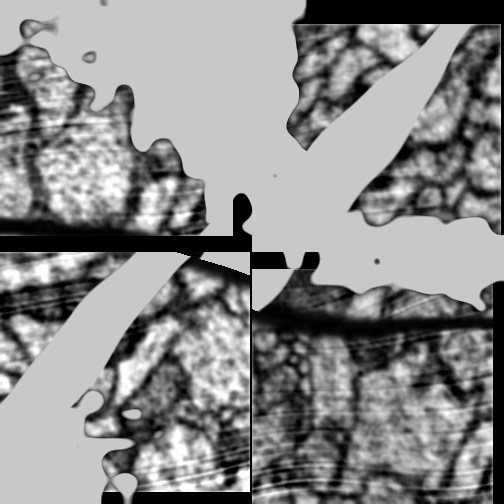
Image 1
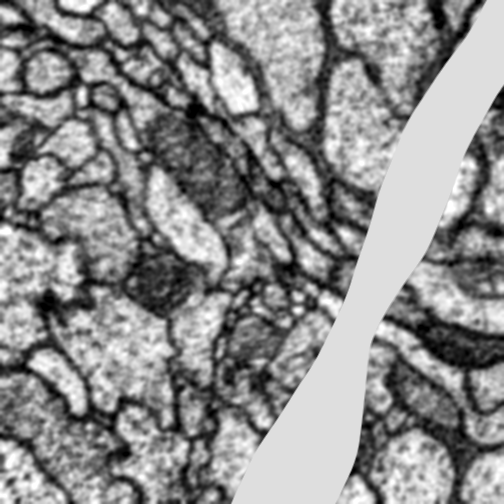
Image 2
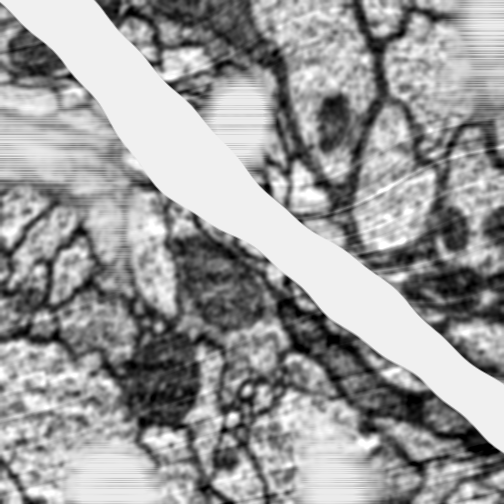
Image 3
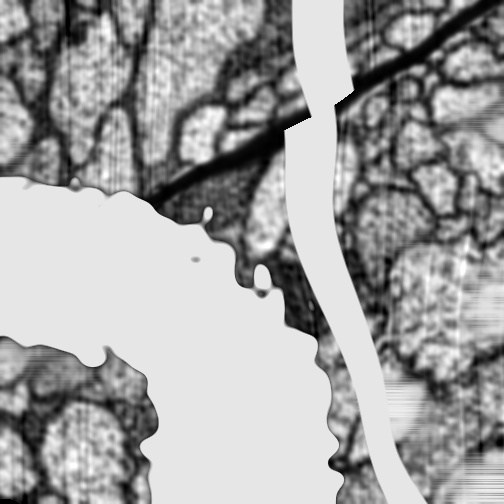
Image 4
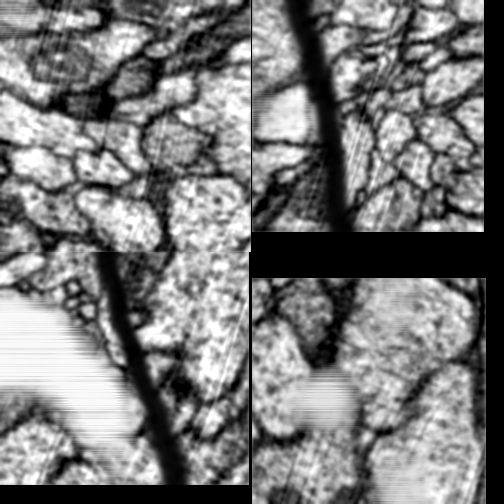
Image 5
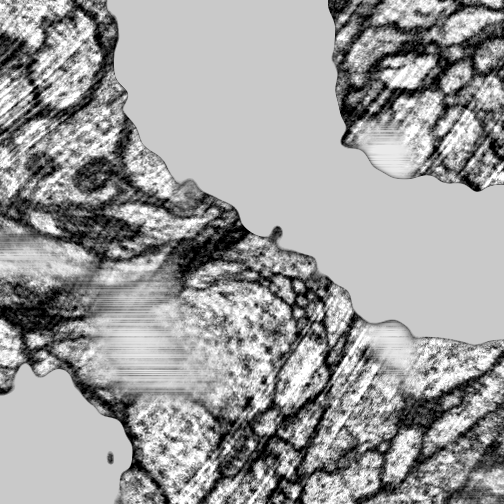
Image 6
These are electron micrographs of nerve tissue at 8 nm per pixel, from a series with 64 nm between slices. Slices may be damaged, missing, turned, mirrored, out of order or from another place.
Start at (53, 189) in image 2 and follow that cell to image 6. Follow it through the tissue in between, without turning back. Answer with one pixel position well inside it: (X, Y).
(488, 174)

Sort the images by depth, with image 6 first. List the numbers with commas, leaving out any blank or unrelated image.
6, 3, 5, 4, 1, 2

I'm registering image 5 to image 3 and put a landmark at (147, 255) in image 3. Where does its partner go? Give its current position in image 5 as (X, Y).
(355, 158)

